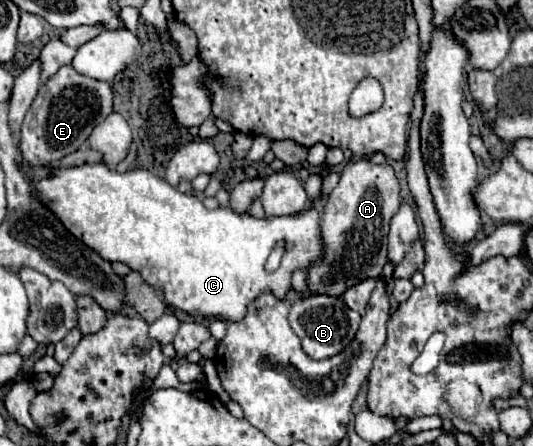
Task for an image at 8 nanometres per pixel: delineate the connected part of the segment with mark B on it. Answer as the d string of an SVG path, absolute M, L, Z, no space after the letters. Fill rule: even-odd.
M311 294L307 298L299 298L297 302L293 302L289 312L289 322L291 328L297 332L297 336L301 338L303 350L313 360L325 360L339 354L355 338L361 316L359 312L347 308L347 304L343 304L341 298L327 294Z

